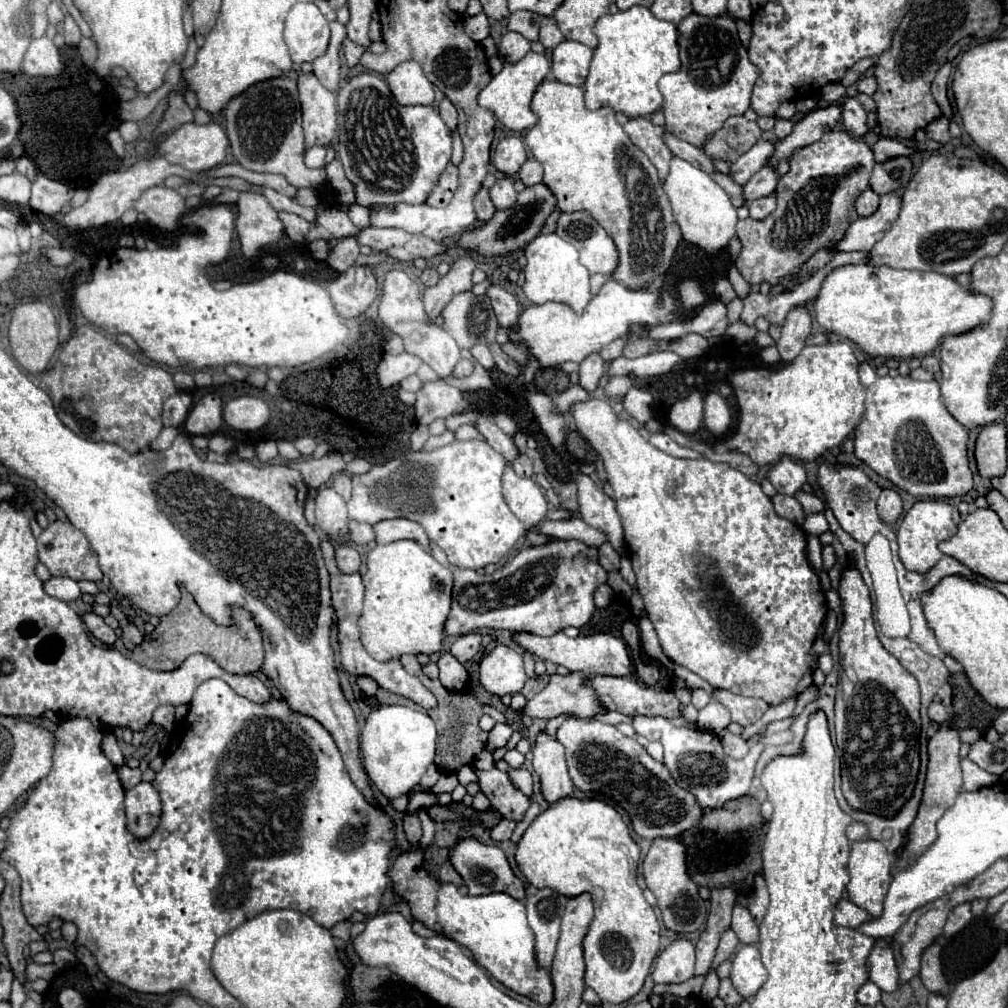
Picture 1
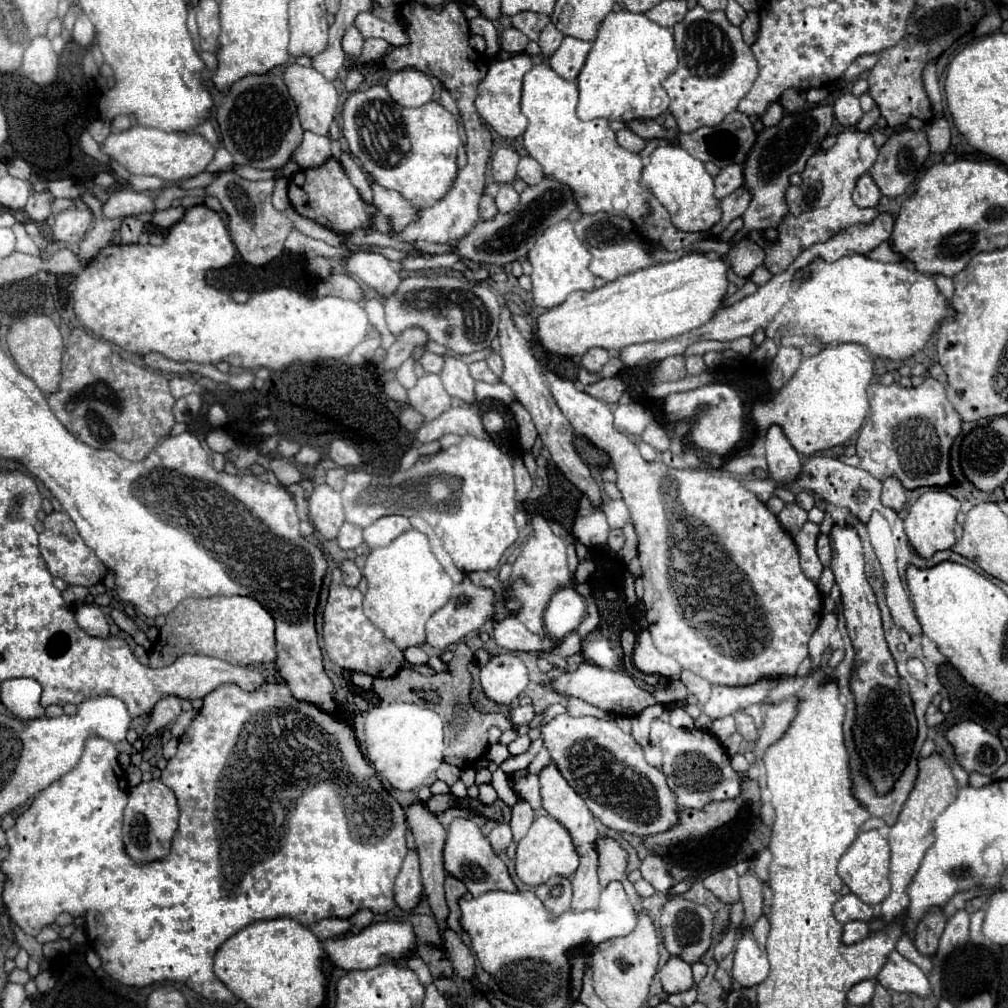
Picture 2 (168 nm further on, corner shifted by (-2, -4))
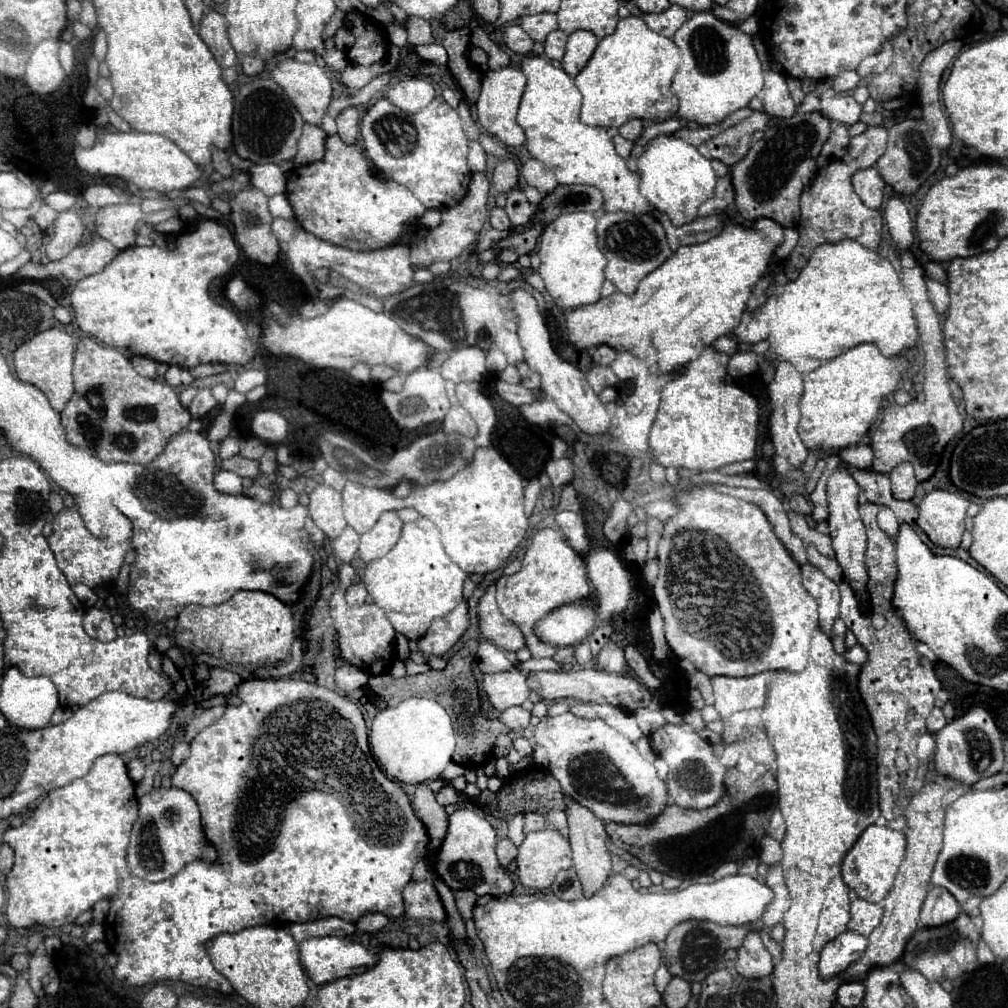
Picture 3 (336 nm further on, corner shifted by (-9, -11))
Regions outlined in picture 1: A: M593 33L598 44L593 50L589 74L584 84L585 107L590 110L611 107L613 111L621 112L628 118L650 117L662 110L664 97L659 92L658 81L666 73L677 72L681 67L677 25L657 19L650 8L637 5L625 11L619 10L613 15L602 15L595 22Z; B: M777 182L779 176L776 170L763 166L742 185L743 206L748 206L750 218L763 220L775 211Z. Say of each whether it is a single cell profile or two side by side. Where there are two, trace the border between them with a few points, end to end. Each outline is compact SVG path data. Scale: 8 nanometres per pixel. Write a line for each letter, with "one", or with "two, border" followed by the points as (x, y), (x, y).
A: one
B: two, border (775, 192), (773, 191), (766, 196), (755, 198), (748, 206)

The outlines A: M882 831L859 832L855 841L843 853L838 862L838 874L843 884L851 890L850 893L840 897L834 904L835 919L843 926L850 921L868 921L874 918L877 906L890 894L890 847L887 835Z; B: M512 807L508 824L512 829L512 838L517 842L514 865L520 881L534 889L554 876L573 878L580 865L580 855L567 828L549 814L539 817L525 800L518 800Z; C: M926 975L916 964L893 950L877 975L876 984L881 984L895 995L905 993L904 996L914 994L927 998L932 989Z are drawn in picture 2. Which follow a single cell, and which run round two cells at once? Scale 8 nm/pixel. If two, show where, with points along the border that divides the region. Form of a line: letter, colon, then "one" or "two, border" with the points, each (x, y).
A: two, border (850, 893), (855, 894), (875, 909)
B: two, border (535, 814), (530, 827), (517, 843)
C: one

